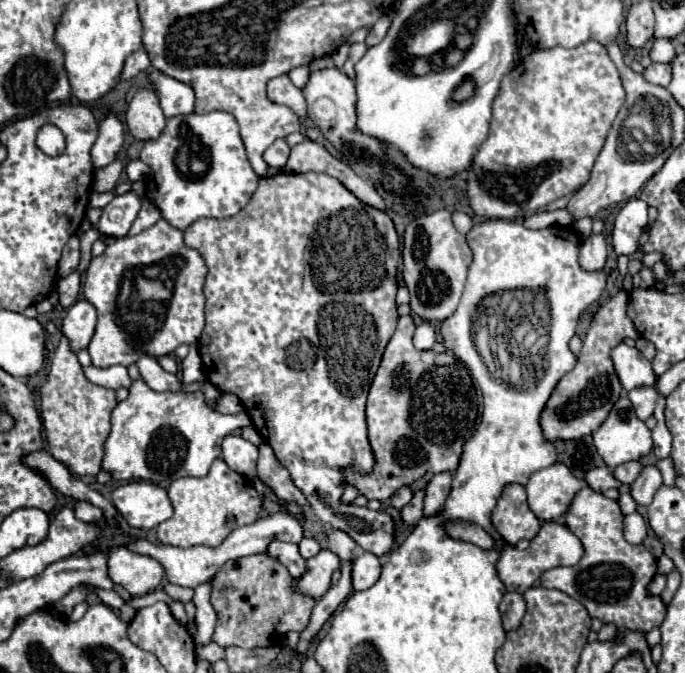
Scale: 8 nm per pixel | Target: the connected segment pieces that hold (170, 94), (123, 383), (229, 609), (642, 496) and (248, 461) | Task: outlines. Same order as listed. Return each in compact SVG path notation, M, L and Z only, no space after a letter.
M160 71L148 73L150 83L156 89L156 95L160 99L160 107L166 117L174 115L186 115L194 111L194 91L182 81L176 81Z
M112 365L108 369L100 369L100 367L86 367L84 369L84 375L88 381L100 385L100 387L106 387L106 389L120 389L120 387L130 387L132 379L126 371L126 367L122 365Z
M268 555L226 561L212 579L210 603L218 615L212 641L220 647L238 645L244 649L278 645L288 631L300 633L308 625L314 607L314 599L296 593L288 569Z
M648 465L640 477L630 485L630 495L634 497L636 505L644 505L648 507L652 503L652 497L656 493L656 489L662 485L662 477L660 471L654 465Z
M228 435L222 441L222 459L226 461L226 465L248 477L248 479L256 479L256 459L258 459L258 447L252 445L250 441L242 439L240 435Z

